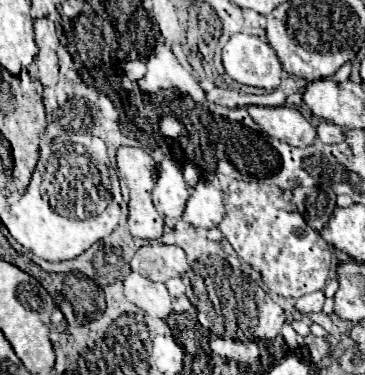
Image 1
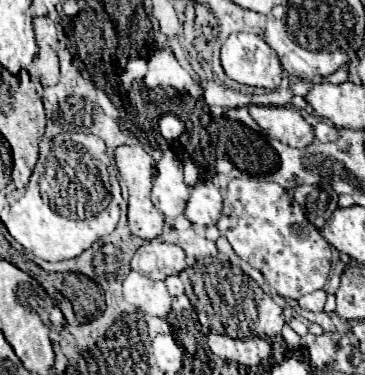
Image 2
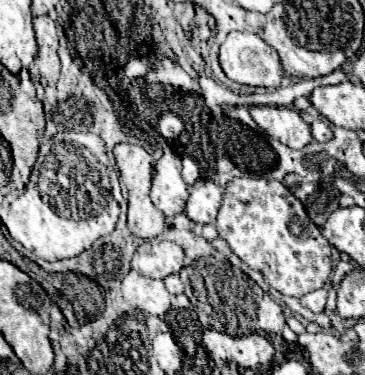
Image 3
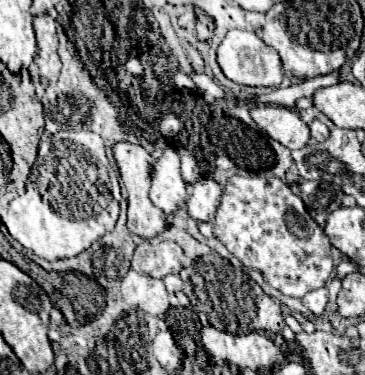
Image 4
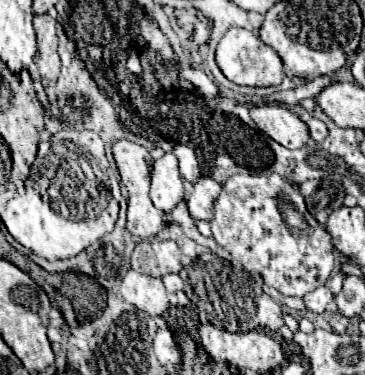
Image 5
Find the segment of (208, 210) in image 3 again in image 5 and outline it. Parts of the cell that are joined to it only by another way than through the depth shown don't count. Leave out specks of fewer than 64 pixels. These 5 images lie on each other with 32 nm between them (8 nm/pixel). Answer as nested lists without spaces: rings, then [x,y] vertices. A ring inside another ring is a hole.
[[[202,176],[192,184],[192,192],[186,200],[188,204],[188,212],[194,220],[212,220],[212,204],[216,202],[216,196],[220,194],[222,186],[210,178],[210,176]]]

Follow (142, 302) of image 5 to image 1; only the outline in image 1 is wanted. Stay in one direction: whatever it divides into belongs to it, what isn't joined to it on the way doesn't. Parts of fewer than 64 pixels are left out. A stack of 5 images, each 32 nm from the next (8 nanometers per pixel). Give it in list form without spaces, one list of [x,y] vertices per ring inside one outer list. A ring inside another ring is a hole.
[[[132,272],[124,280],[124,294],[126,298],[142,308],[148,316],[154,318],[168,318],[172,312],[172,300],[162,282],[152,282],[138,272]]]

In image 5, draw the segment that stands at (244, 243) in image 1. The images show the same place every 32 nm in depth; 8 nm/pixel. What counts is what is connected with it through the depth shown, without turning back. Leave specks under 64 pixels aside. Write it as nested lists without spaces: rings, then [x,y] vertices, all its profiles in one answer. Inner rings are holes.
[[[234,174],[226,180],[222,194],[214,204],[214,220],[210,222],[214,240],[226,248],[250,274],[260,274],[264,284],[280,290],[284,296],[298,296],[324,286],[334,268],[332,242],[330,234],[314,220],[314,216],[306,210],[304,198],[298,192],[298,186],[280,178],[278,174],[262,176],[262,174]]]

